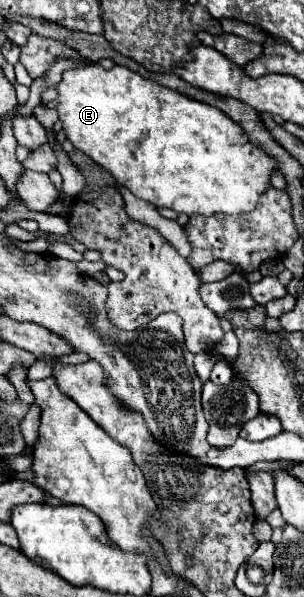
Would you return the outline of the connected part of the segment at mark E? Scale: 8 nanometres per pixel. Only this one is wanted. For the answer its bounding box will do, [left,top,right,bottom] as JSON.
[58,63,278,215]

